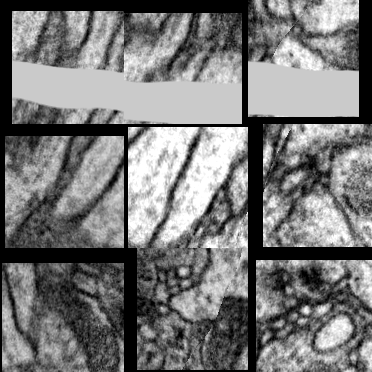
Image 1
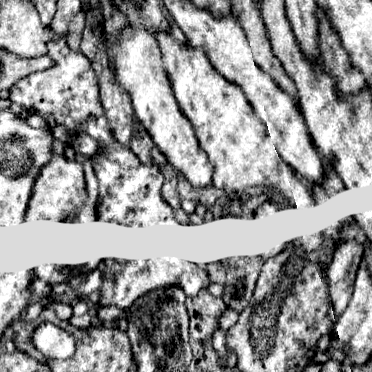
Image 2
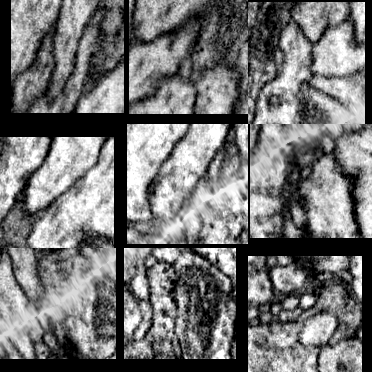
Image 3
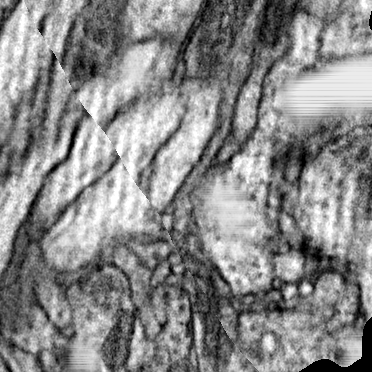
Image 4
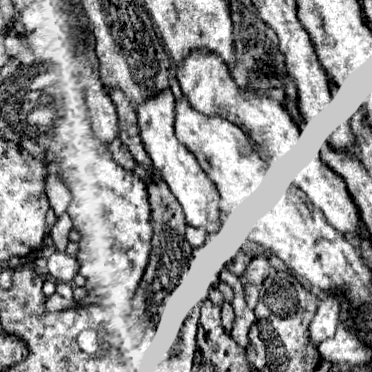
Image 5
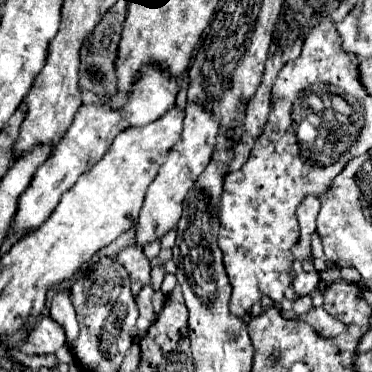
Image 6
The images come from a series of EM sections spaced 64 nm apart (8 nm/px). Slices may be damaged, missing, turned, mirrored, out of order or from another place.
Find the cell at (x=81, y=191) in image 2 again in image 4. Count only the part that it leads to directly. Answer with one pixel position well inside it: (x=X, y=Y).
(x=335, y=193)

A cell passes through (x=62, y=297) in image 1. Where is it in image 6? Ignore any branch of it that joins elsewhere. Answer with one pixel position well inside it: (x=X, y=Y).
(x=108, y=315)

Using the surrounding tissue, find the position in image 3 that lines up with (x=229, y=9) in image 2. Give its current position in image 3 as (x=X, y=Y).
(x=136, y=26)

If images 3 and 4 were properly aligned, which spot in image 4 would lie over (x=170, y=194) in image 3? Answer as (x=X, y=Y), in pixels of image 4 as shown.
(x=165, y=185)

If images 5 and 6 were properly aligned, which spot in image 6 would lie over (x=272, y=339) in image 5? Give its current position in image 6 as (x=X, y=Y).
(x=112, y=323)

